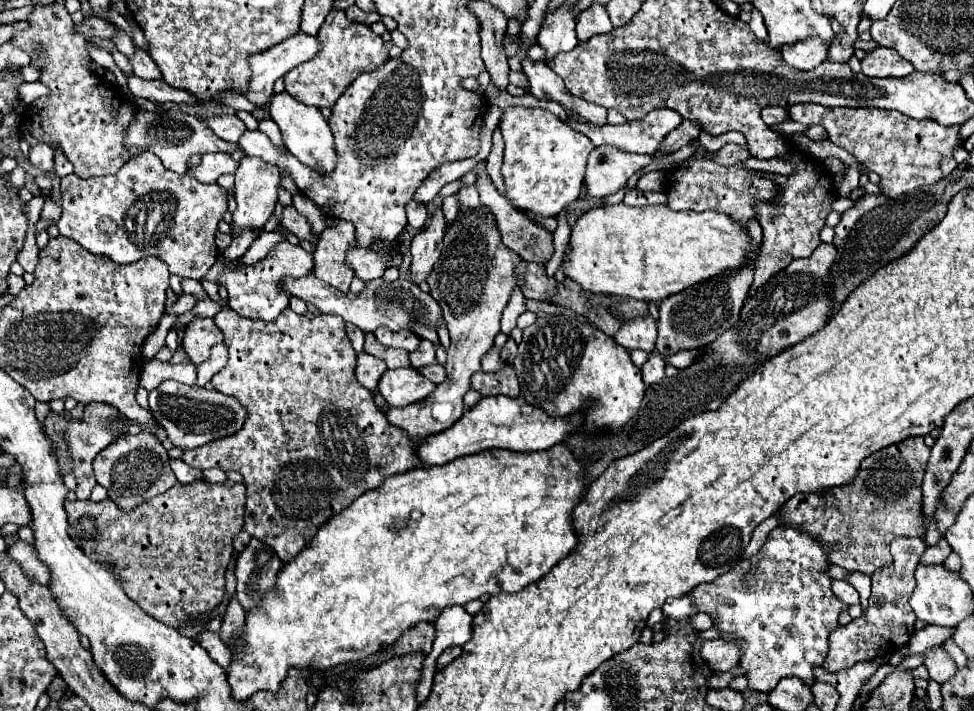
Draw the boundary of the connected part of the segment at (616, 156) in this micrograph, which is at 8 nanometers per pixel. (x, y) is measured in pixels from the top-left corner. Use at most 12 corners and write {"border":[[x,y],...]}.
{"border":[[596,147],[586,163],[588,197],[608,197],[652,155]]}

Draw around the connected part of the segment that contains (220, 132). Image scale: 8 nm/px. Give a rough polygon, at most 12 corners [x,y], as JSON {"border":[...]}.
{"border":[[236,115],[200,117],[220,139],[236,143],[246,131]]}

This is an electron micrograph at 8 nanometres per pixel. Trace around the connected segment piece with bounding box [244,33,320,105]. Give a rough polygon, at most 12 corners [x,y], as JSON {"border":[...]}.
{"border":[[296,33],[248,57],[252,75],[244,93],[266,105],[276,79],[310,61],[320,43]]}

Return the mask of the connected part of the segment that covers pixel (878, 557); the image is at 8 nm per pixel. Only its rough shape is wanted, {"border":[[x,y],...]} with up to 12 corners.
{"border":[[930,447],[868,455],[830,493],[796,493],[782,523],[872,575],[896,537],[924,537]]}

